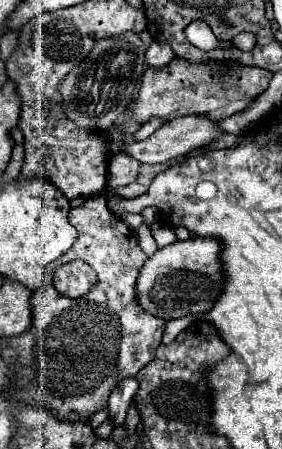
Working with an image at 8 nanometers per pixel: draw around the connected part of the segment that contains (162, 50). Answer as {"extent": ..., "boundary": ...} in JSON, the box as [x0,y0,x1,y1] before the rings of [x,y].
{"extent":[146,41,174,69],"boundary":[[[154,41],[148,51],[146,51],[146,63],[154,65],[154,69],[158,69],[158,65],[166,65],[166,61],[172,61],[174,53],[168,45],[162,45],[160,41]]]}

